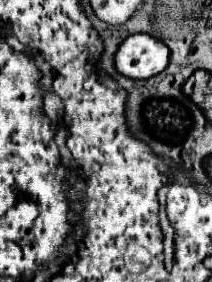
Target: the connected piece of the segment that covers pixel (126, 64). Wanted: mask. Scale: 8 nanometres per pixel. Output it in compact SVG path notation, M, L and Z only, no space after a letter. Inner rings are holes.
M147 33L129 35L115 53L117 71L131 79L151 79L169 65L169 47Z

